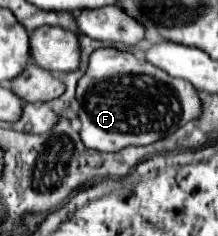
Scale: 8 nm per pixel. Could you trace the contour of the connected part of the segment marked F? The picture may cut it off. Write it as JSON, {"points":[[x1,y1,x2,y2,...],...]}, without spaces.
{"points":[[100,48,90,56,88,70,78,82,76,100,80,102,78,116,82,122,82,142,86,148,98,152,120,152,126,146,148,146,168,134,174,134,180,126,202,114,202,100,190,82,172,78,164,70,134,56,134,52,116,48]]}

